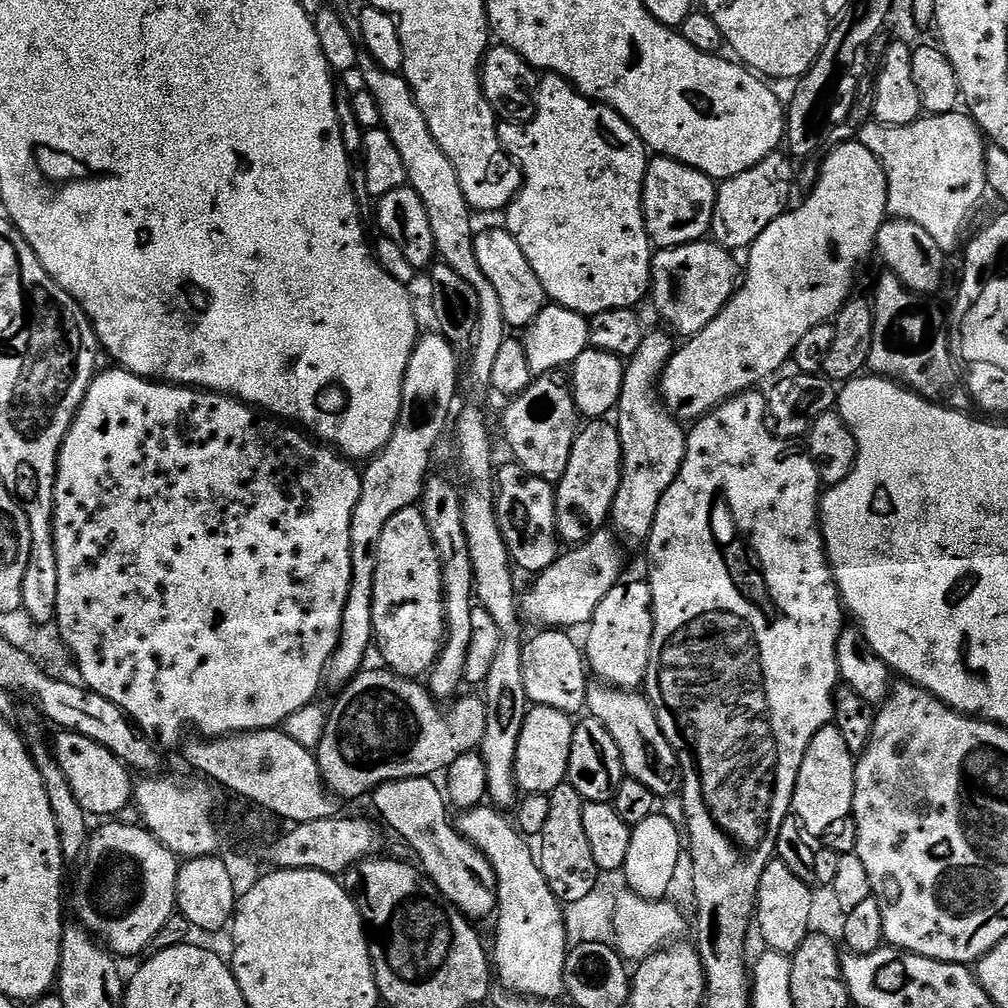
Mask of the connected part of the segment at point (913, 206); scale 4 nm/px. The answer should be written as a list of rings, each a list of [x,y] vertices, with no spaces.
[[[957,110],[946,115],[924,116],[904,127],[886,127],[870,120],[861,132],[859,129],[858,140],[862,148],[864,146],[878,158],[886,174],[884,206],[887,213],[893,219],[910,220],[922,226],[940,250],[952,254],[966,218],[988,190],[985,178],[986,142],[972,117]]]

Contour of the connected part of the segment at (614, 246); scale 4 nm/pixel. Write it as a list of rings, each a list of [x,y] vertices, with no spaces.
[[[544,74],[539,77],[534,97],[534,111],[528,122],[529,124],[525,128],[519,128],[516,125],[519,123],[516,122],[504,122],[499,125],[500,143],[504,151],[518,165],[522,177],[520,191],[506,209],[506,215],[508,215],[506,231],[512,235],[514,242],[518,242],[522,254],[526,254],[526,262],[530,262],[530,270],[534,270],[534,274],[538,274],[538,282],[542,282],[545,297],[551,303],[560,304],[563,308],[569,308],[589,318],[594,314],[602,314],[602,310],[635,309],[636,303],[643,296],[645,299],[649,295],[654,255],[654,245],[648,239],[648,231],[644,225],[644,179],[650,159],[649,149],[641,140],[640,135],[614,109],[590,99],[589,96],[583,96],[569,80],[564,80],[560,76]]]

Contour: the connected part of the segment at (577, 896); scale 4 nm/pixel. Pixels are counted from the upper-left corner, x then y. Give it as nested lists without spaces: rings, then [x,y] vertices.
[[[570,783],[560,784],[553,792],[547,793],[550,802],[550,815],[546,826],[542,826],[538,837],[538,859],[540,869],[550,886],[550,890],[560,899],[561,905],[581,901],[586,894],[601,883],[600,867],[594,862],[590,851],[590,841],[586,838],[586,829],[582,826],[582,810],[586,801]]]

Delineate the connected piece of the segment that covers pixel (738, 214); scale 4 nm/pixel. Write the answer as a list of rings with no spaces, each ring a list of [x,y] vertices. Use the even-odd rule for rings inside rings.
[[[780,155],[762,158],[758,166],[750,166],[750,170],[734,174],[734,178],[719,181],[710,229],[712,243],[729,250],[747,250],[760,237],[762,230],[770,226],[770,222],[789,211],[788,195],[792,192],[792,184],[794,188],[793,161],[787,155]]]

